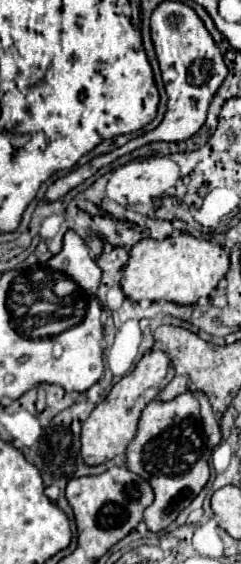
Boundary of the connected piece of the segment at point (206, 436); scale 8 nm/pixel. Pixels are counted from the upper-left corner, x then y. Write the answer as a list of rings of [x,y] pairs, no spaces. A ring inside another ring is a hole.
[[[186,392],[170,402],[152,400],[138,422],[138,432],[126,450],[128,470],[146,478],[154,490],[154,502],[144,510],[144,522],[150,532],[168,528],[176,516],[188,508],[210,476],[210,454],[222,440],[218,420],[210,400],[202,392]]]

